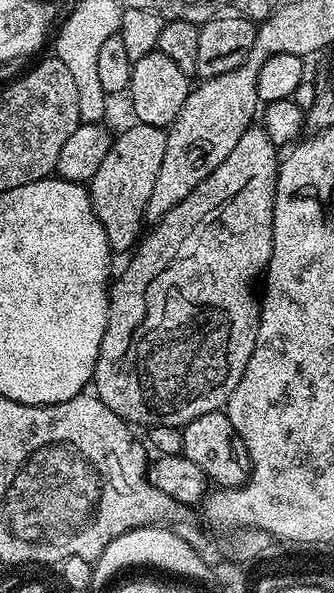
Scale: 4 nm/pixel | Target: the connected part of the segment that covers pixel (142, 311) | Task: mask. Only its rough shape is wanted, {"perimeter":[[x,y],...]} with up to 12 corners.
{"perimeter":[[263,126],[114,276],[93,391],[128,425],[226,408],[281,162]]}

